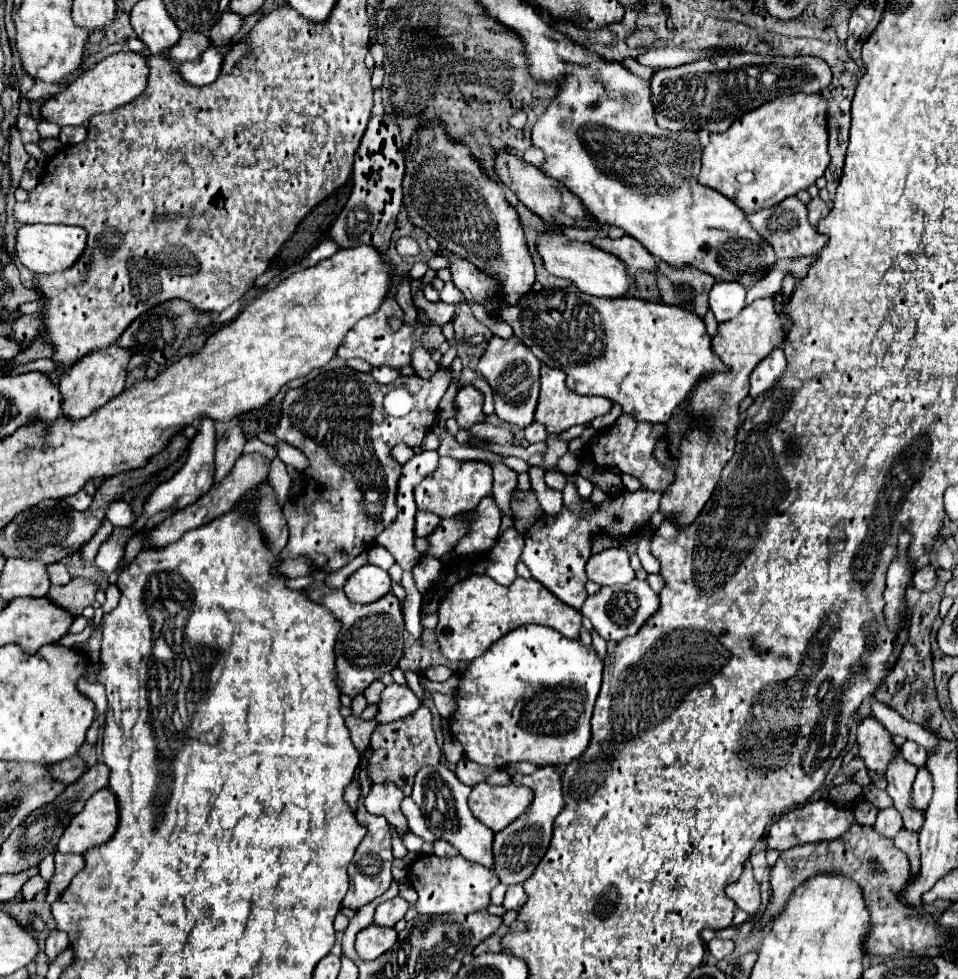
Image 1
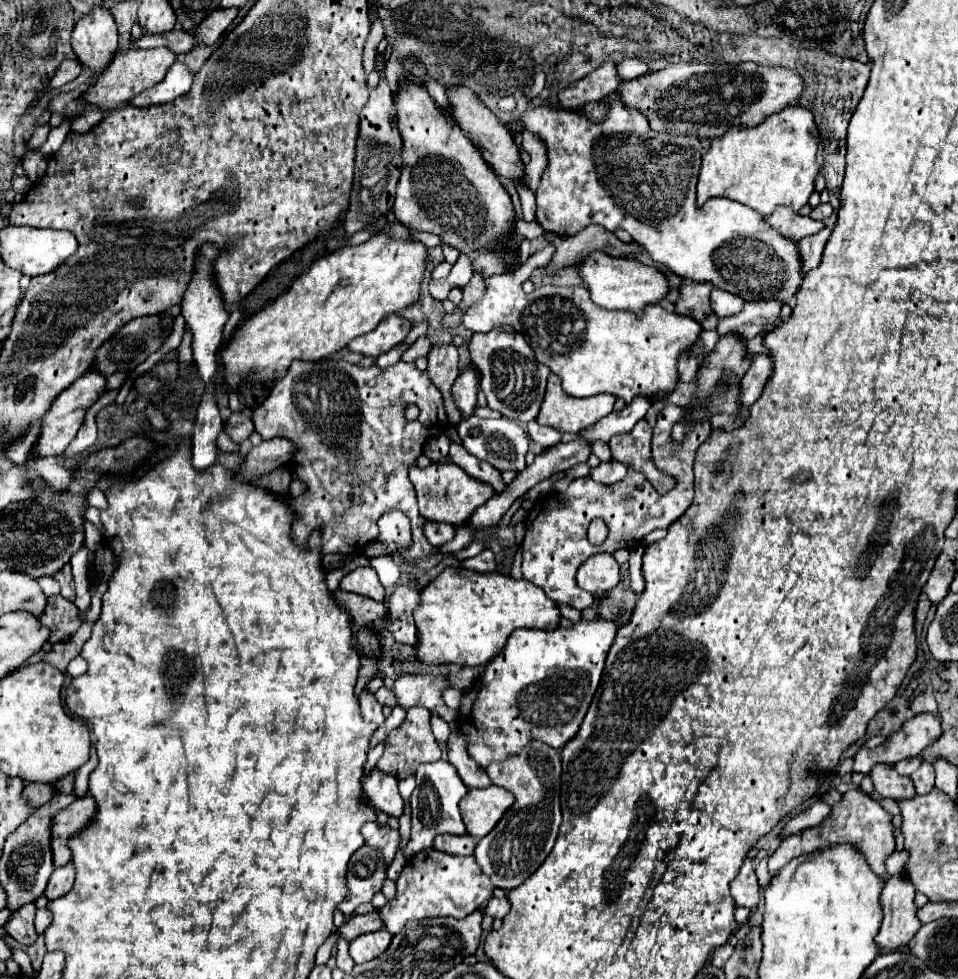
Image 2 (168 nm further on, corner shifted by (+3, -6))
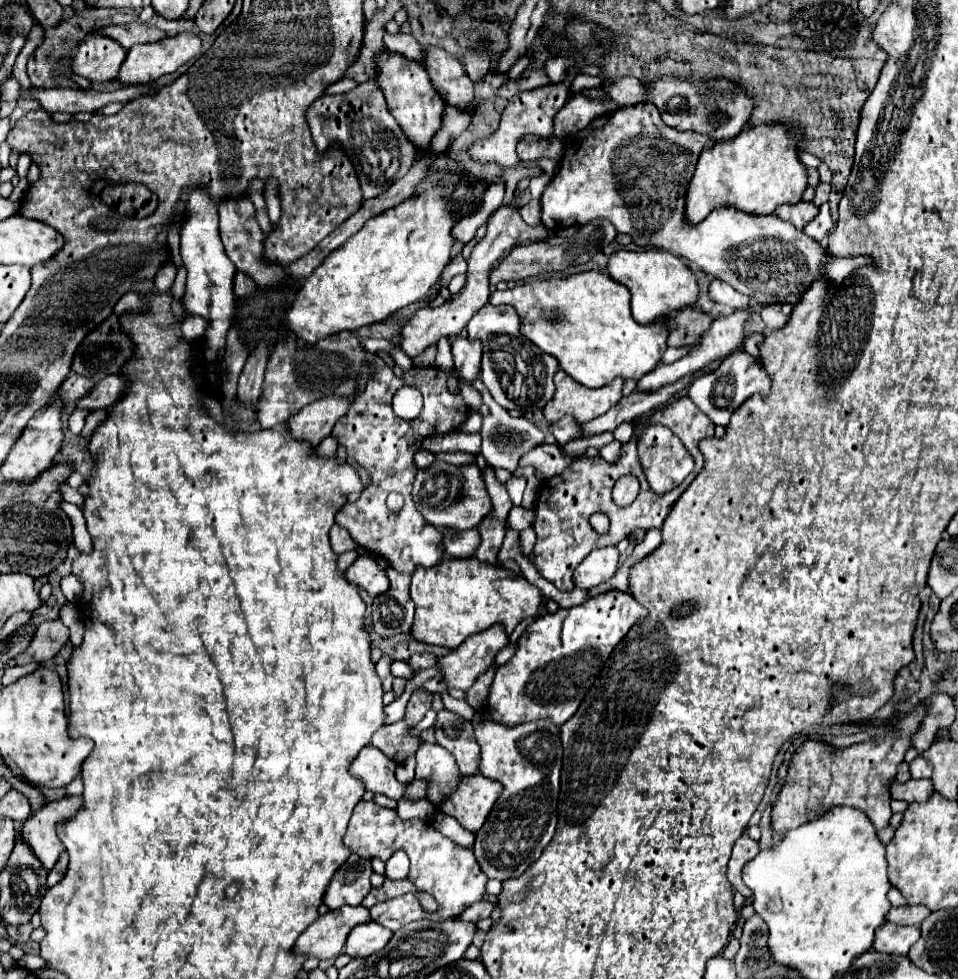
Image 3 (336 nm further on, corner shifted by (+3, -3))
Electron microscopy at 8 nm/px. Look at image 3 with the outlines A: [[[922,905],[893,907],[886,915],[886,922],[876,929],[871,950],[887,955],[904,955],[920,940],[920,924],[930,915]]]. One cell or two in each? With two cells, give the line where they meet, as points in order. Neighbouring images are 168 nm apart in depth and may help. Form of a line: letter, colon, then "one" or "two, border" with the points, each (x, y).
A: two, border (886, 922), (914, 925), (919, 928)

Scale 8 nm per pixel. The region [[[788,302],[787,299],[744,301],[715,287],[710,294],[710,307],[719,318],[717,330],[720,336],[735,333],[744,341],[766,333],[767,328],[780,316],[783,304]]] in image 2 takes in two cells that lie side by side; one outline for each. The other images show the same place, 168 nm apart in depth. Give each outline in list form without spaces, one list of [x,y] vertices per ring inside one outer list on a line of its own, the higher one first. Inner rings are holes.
[[[715,287],[710,294],[710,307],[719,319],[739,314],[744,303],[743,298],[736,297],[735,294],[730,294],[730,292]]]
[[[787,299],[745,301],[739,314],[719,319],[718,333],[721,337],[735,333],[748,341],[766,333],[767,328],[780,316],[783,304],[788,302]]]

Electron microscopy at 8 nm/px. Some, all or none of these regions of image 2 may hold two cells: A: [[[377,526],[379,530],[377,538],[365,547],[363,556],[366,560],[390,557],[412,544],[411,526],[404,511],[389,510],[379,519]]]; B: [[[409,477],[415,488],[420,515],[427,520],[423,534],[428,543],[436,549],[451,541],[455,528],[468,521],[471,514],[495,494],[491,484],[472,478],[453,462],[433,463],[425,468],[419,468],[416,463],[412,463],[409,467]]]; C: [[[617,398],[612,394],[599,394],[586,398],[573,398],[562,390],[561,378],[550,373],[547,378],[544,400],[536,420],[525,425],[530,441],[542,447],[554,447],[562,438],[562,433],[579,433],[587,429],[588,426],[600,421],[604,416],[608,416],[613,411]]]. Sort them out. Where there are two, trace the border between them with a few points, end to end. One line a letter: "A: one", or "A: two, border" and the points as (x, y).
A: one
B: two, border (427, 521), (441, 521), (455, 527)
C: two, border (535, 421), (542, 425), (550, 425), (561, 433)

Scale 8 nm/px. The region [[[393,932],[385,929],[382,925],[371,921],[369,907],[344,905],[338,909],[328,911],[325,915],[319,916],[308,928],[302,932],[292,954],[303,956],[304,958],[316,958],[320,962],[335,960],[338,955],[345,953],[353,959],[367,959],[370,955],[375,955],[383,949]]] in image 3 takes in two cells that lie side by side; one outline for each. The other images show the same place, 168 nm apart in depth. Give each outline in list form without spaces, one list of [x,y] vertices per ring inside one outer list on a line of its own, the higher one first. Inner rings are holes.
[[[344,905],[319,916],[302,932],[292,954],[304,958],[316,958],[320,962],[335,960],[343,954],[344,946],[353,927],[371,920],[369,907]]]
[[[370,920],[368,923],[353,927],[343,953],[353,959],[367,959],[368,956],[375,955],[383,949],[392,935],[392,931]]]

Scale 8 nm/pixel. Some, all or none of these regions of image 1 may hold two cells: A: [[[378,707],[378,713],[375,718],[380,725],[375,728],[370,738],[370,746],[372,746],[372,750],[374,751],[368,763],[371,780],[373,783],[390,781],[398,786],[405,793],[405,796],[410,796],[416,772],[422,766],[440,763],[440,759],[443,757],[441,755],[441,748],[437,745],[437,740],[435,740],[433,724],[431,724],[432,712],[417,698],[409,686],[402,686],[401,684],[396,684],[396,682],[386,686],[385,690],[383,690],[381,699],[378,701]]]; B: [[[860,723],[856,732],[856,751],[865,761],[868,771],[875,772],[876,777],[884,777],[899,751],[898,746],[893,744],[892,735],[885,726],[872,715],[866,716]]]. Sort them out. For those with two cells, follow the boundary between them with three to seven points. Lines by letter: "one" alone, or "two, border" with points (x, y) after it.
A: two, border (421, 702), (410, 714), (380, 725)
B: one

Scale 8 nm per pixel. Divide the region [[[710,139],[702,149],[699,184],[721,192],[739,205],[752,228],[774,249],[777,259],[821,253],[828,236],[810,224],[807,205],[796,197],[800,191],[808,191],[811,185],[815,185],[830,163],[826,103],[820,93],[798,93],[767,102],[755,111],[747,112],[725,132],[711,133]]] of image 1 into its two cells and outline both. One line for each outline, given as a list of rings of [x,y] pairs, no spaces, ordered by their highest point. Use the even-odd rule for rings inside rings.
[[[798,93],[790,98],[776,99],[760,105],[759,108],[755,108],[755,111],[747,112],[747,115],[739,118],[734,124],[731,124],[730,128],[727,128],[725,132],[711,133],[709,143],[702,149],[702,168],[699,173],[698,182],[701,186],[713,188],[717,192],[721,192],[727,196],[727,198],[733,200],[735,204],[739,205],[739,208],[743,209],[743,213],[746,215],[753,214],[759,210],[766,208],[772,208],[776,204],[782,203],[783,200],[790,196],[796,196],[802,190],[808,191],[811,185],[815,185],[816,180],[823,176],[825,170],[829,167],[830,154],[828,150],[828,131],[827,131],[827,116],[826,116],[826,103],[820,93]]]
[[[790,196],[772,208],[766,208],[747,215],[752,228],[774,249],[777,259],[821,253],[828,236],[810,224],[808,208],[796,196]]]

